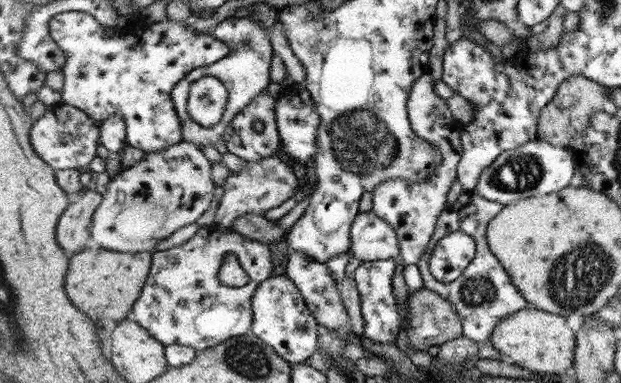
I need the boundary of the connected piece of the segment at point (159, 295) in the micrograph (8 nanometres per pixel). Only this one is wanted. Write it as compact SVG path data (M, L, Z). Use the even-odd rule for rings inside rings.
M214 226L202 227L183 245L153 253L149 279L141 297L134 302L131 318L165 345L186 344L196 351L206 350L227 339L250 333L254 314L252 297L261 284L274 275L274 267L278 267L278 247L274 247L274 243L256 242L234 231L220 232ZM230 253L247 272L248 281L243 287L228 287L218 281L222 262Z

